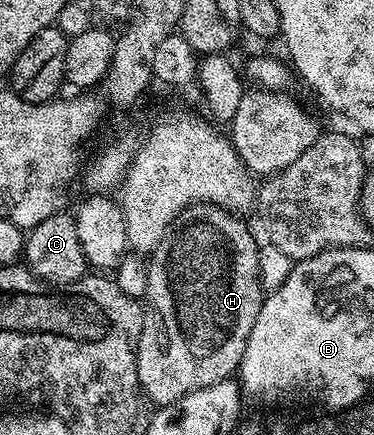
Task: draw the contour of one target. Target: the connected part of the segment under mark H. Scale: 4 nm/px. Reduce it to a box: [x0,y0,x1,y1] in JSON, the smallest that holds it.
[137,205,263,405]

